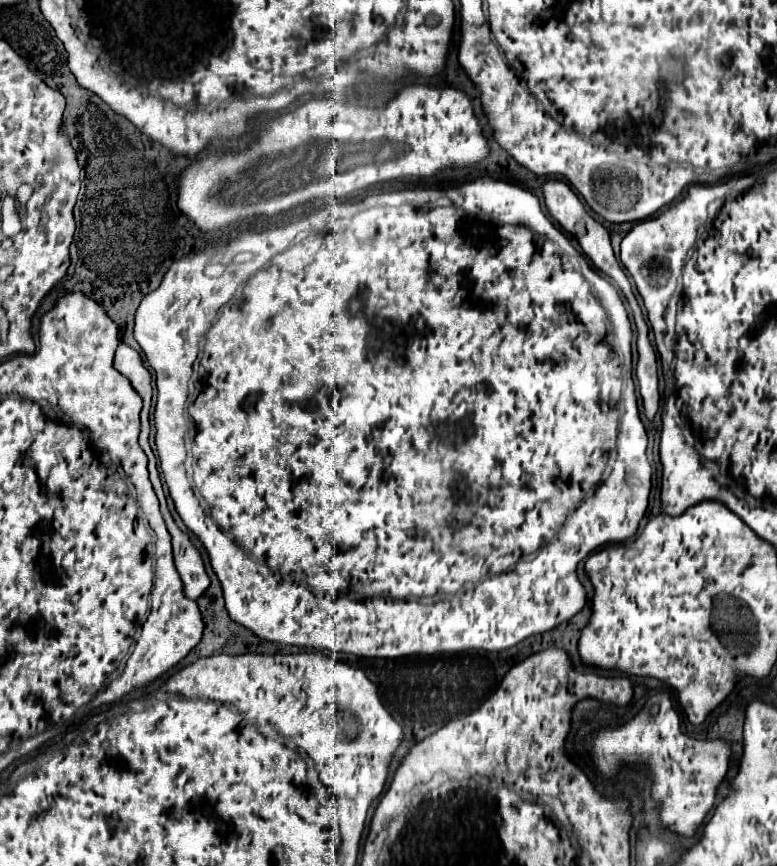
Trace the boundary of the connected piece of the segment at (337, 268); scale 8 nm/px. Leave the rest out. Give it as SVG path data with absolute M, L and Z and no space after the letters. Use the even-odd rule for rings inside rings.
M479 177L475 181L461 185L461 187L449 187L449 189L445 189L445 193L441 189L435 189L435 193L429 191L429 193L425 193L425 201L419 203L419 205L411 205L411 203L402 205L402 201L404 203L404 190L369 194L360 202L353 203L344 202L344 197L330 197L327 201L312 201L312 208L315 208L316 211L311 219L305 219L305 221L313 221L313 229L307 235L305 235L305 225L303 225L303 231L297 233L297 229L299 229L297 223L289 223L285 227L275 227L275 229L267 229L267 231L243 231L235 239L231 239L229 243L221 243L221 245L209 243L201 251L193 251L193 253L189 253L189 257L181 257L179 261L175 261L169 267L169 271L165 273L161 285L155 291L147 293L141 301L139 309L137 309L135 339L145 353L149 367L155 369L155 383L157 383L157 391L159 391L157 405L155 405L155 429L157 429L155 445L157 445L161 469L163 469L163 475L165 475L165 483L167 483L169 493L175 501L175 509L177 509L181 521L187 525L187 529L201 541L201 545L209 553L211 567L213 567L217 579L221 581L221 589L223 589L225 607L229 611L229 617L233 621L241 623L243 627L251 629L257 637L261 637L265 641L275 641L275 643L283 643L283 645L297 645L297 647L313 647L315 651L351 653L351 655L367 657L367 659L397 659L397 657L409 657L409 655L461 653L461 651L469 651L469 649L503 651L503 649L509 649L509 647L521 643L523 639L527 639L531 635L551 631L557 625L569 621L575 613L579 613L585 605L585 589L579 583L577 571L575 571L579 561L583 561L591 551L595 551L595 549L599 549L607 543L623 543L623 541L631 539L637 533L639 521L645 515L647 499L649 499L649 491L651 491L651 465L649 465L647 455L645 455L647 433L645 433L644 424L641 423L632 377L631 342L633 331L631 331L631 323L629 317L627 317L625 305L619 297L619 291L615 289L613 283L609 283L607 279L604 279L592 268L585 255L577 251L571 245L570 239L567 239L551 223L551 219L543 213L539 199L533 193L529 193L529 191L517 187L517 185L511 185L507 181L491 179L491 177ZM447 191L451 191L449 193L451 197L445 195ZM457 195L459 195L459 199L469 197L469 203L473 203L471 199L477 197L475 203L479 203L479 205L475 205L473 209L461 207L461 205L455 203ZM211 265L219 265L217 273L211 271ZM255 273L257 273L257 277L269 277L269 273L271 273L271 291L261 293L261 297L249 297L249 289L253 289L253 275ZM203 323L207 327L211 323L213 325L207 330L203 329ZM371 597L381 597L381 599L387 599L387 601L365 601L365 599L371 599Z

